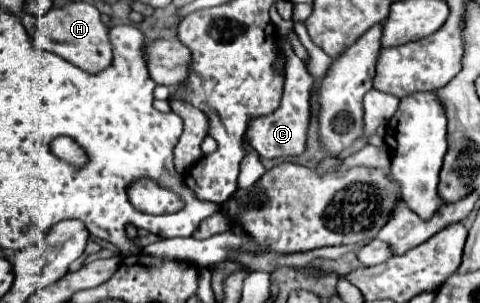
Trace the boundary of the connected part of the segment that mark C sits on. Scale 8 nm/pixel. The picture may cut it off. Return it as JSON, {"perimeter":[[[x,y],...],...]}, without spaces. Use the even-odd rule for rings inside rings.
{"perimeter":[[[282,38],[286,44],[286,52],[290,52],[290,64],[286,66],[286,82],[284,82],[284,94],[278,110],[274,110],[268,116],[254,118],[248,124],[246,136],[252,148],[258,150],[260,158],[286,158],[286,156],[298,156],[306,150],[306,130],[308,130],[308,116],[310,116],[310,88],[314,78],[306,72],[304,62],[290,50],[290,44]]]}

